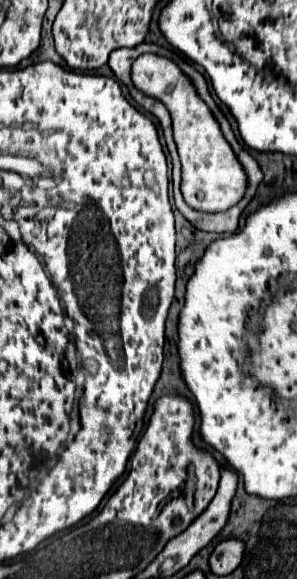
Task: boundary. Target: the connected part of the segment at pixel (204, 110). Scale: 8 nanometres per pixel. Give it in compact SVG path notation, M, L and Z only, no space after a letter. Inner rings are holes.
M151 53L135 59L131 79L139 91L159 99L171 113L173 135L183 167L181 193L185 197L185 203L197 211L207 213L227 211L229 207L233 207L243 197L247 187L243 167L239 167L235 153L231 153L229 143L223 139L219 123L211 115L209 107L199 99L199 95L195 95L191 81L179 71L179 67L171 59Z

